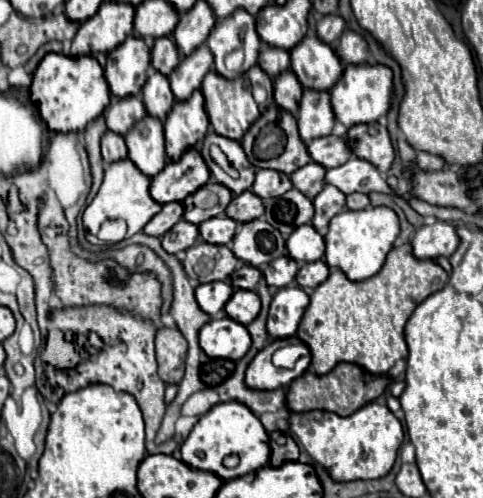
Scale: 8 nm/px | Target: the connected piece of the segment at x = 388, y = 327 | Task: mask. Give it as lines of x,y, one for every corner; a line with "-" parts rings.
410,244
392,248
382,270
374,278
368,278
366,282
350,282
340,270
332,270
328,280
314,288
314,292
310,294
310,304
296,332
296,336
310,348
314,374
316,376
328,374
338,362
358,364
370,374
378,376
386,374
398,360
404,360
408,354
406,342
402,338
406,320
418,308
418,304
422,304
430,294
442,290
446,280
448,274
436,262
418,262
418,258
410,254

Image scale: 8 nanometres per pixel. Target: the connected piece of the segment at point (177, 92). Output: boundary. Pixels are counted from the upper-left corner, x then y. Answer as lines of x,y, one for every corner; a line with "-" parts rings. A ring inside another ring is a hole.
202,44
198,50
194,50
194,54
190,54
190,58
182,58
178,68
168,76
174,98
180,102
188,100
190,94
194,90
198,90
198,86
202,84
202,78
210,72
212,62
214,62
214,56
210,54
206,44

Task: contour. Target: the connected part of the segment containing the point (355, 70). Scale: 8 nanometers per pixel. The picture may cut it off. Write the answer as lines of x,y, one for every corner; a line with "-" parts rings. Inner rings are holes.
348,66
342,78
332,86
330,98
336,120
340,120
346,128
356,124
376,122
380,116
386,116
390,108
390,92
392,92
392,70
386,66

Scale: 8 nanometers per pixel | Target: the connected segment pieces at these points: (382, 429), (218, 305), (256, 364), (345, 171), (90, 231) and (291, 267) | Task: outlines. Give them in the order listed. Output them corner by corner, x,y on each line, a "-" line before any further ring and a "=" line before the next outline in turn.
370,402
346,418
332,412
316,410
306,414
290,414
288,420
292,432
306,448
310,458
314,462
320,462
328,470
330,478
336,482
376,480
386,476
404,440
400,420
378,402
=
210,282
210,284
200,284
196,288
196,302
210,316
220,312
224,304
230,300
230,296
232,296
232,286
226,282
=
274,340
254,356
254,360
250,362
246,376
244,376
244,384
248,388
252,388
252,390
276,390
276,388
288,386
294,378
302,376
308,370
310,356
300,358
296,362
296,368
292,368
292,370
282,370
282,368
276,368
272,364
272,354
284,344
286,344
286,340
=
352,156
346,164
328,170
324,182
336,186
346,196
352,192
362,192
362,194
384,192
384,194
394,196
394,190
386,184
378,168
356,156
=
128,158
122,162
112,162
104,168
104,182
98,190
98,194
94,196
94,200
86,206
84,214
82,214
82,224
84,224
84,236
90,244
94,246
104,246
102,240
96,238
100,224
108,218
120,218
128,224
128,234
126,236
134,236
136,232
140,232
158,212
162,206
158,206
158,202
154,202
150,198
148,192
150,186
150,178
146,178
=
278,258
262,270
262,276
270,288
286,288
294,282
296,272
298,264
292,258

